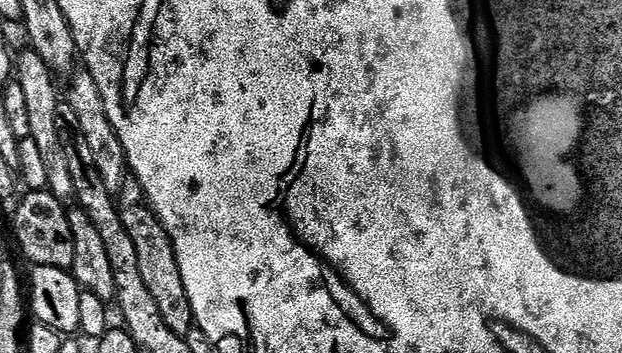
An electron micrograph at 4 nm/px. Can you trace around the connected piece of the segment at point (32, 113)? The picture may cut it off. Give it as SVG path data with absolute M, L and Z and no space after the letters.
M23 50L22 56L16 59L16 83L22 90L22 103L26 106L26 123L30 126L29 138L36 141L40 149L40 157L44 159L44 170L48 173L47 188L55 197L63 201L74 199L74 186L72 185L72 173L68 173L68 161L66 160L66 148L64 135L58 125L58 112L60 110L60 91L54 88L55 74L35 51Z

